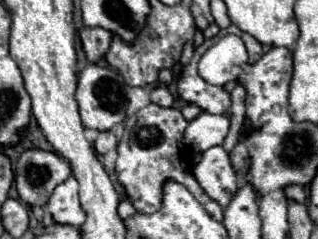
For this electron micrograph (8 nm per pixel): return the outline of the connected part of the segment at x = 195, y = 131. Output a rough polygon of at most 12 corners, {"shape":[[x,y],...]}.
{"shape":[[200,113],[184,131],[196,153],[222,145],[230,115]]}

